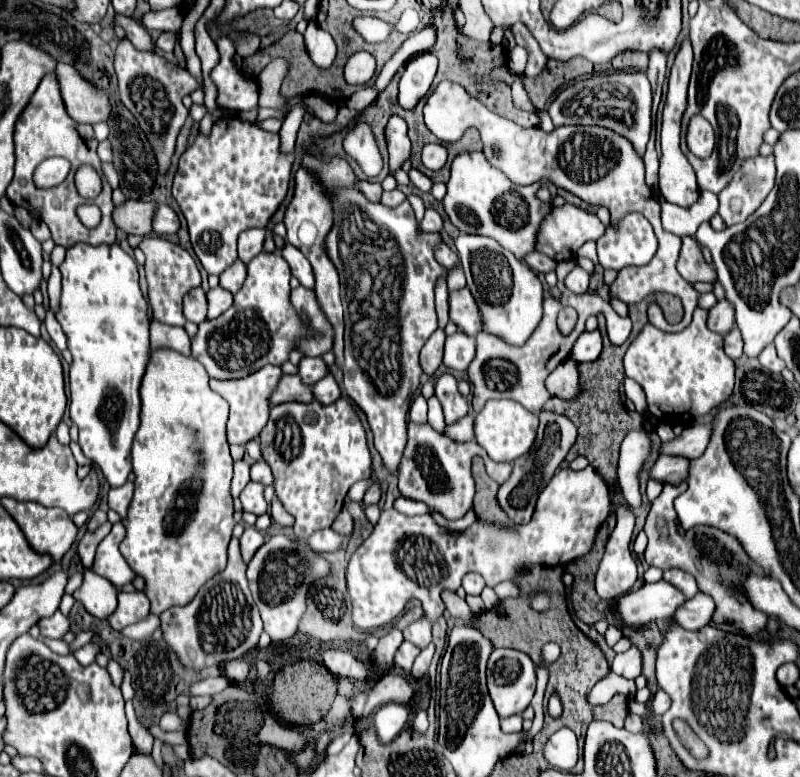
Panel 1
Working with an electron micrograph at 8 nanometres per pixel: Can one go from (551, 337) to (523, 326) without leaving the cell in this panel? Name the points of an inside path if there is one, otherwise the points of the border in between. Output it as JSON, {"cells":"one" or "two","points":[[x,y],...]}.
{"cells":"two","points":[[482,331],[498,336],[498,339],[511,346],[522,346],[541,323],[543,302],[546,295]]}

